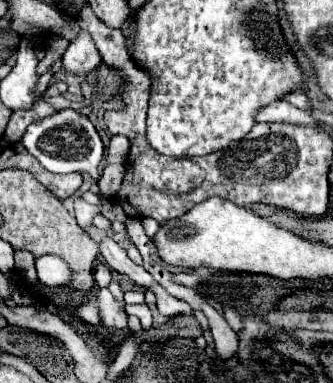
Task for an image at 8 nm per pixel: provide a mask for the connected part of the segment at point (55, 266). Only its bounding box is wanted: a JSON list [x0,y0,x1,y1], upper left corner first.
[36,254,74,286]

